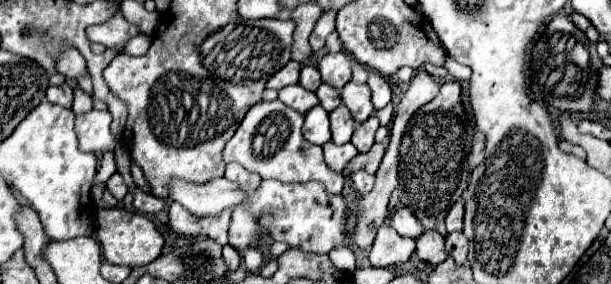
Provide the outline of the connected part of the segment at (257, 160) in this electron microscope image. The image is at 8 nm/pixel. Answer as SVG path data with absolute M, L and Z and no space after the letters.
M280 100L258 102L246 112L236 134L228 140L224 148L224 160L238 162L250 168L250 172L260 174L262 178L274 178L280 182L318 180L328 188L328 192L332 194L342 192L342 186L344 186L342 174L332 172L326 166L320 146L312 146L310 142L304 140L302 122L304 122L304 116L296 114L292 108L282 104Z

